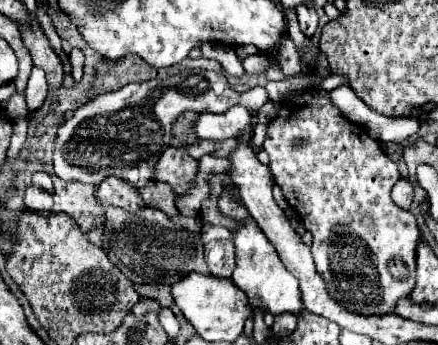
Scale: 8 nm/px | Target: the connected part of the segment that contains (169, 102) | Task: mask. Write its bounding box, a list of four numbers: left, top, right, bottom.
[54,70,244,186]

